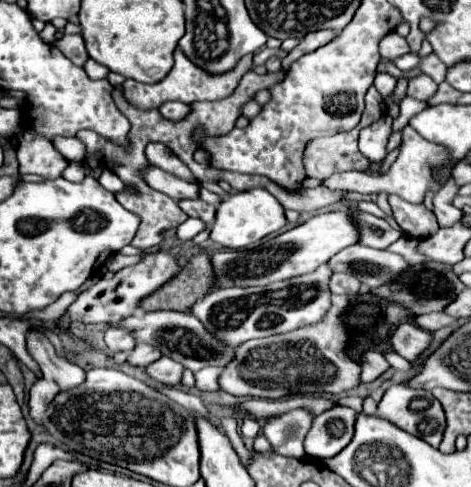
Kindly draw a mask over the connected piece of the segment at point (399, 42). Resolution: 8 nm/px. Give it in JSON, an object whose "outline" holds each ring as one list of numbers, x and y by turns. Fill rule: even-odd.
{"outline":[[390,33,390,35,386,35,384,41,380,41,380,55,388,61,394,61,396,57,402,57,406,53,410,53,410,47,408,47,406,39,400,37,398,33]]}

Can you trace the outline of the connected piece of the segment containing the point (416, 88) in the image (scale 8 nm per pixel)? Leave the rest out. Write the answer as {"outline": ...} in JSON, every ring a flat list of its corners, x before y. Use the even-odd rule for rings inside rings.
{"outline":[[420,75,408,83,408,95,422,99,422,101,428,101,430,97,434,97,436,89,438,89,438,85,428,75]]}

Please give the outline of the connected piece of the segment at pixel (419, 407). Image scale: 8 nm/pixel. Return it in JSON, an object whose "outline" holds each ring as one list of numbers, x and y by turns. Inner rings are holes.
{"outline":[[392,385,382,401,378,403,378,415,382,419,388,419,392,421,394,425,398,425,400,429,424,439,428,445,432,447,438,447,440,441,442,441,442,435,444,435,444,429,446,429,446,415,444,415,444,409,440,405,440,401,430,393,430,391,422,391,422,389,412,389,408,385]]}

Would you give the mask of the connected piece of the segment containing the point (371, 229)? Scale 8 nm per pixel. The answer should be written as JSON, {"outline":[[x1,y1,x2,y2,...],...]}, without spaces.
{"outline":[[354,211,356,225,360,229,360,243,374,247,374,249,386,249,390,243,402,237,400,231,396,231,388,221,374,217,370,213]]}

